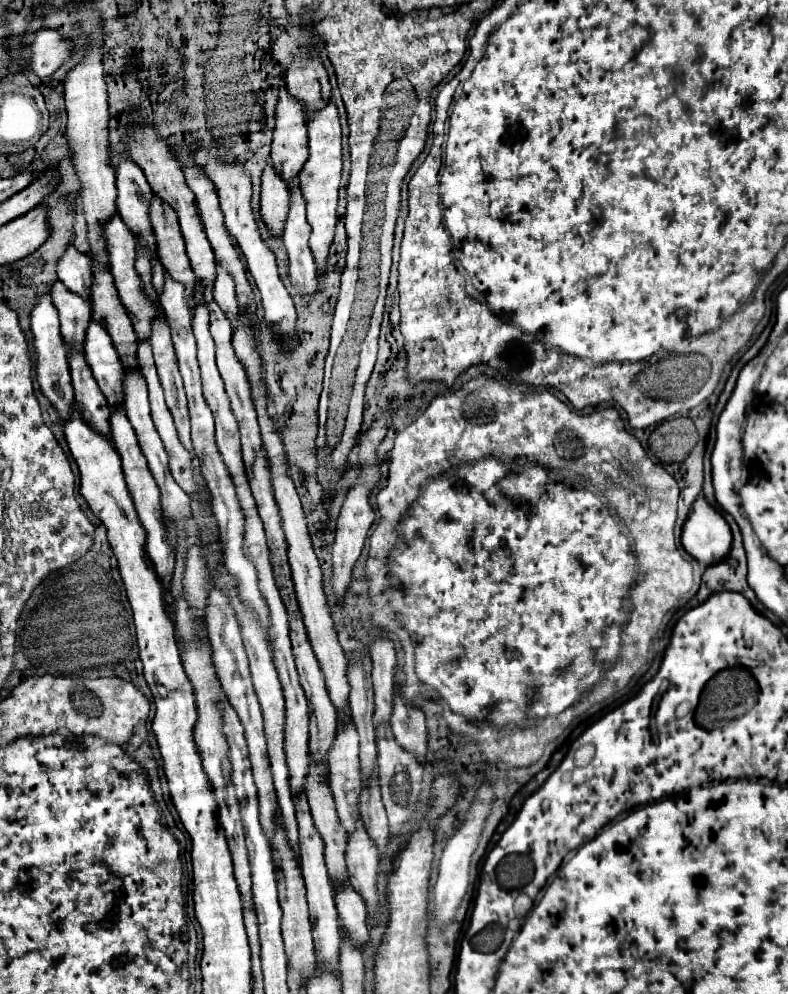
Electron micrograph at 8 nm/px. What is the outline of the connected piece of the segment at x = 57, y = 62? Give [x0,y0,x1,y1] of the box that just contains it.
[30,30,74,76]

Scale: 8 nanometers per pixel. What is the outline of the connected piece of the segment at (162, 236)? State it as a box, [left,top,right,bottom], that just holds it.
[150,196,196,304]

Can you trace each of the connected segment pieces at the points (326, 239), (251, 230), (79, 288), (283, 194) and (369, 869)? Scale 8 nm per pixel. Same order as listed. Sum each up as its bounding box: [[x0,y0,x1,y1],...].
[[300,102,342,274],[194,148,296,336],[58,246,92,300],[262,164,288,238],[348,822,380,916]]

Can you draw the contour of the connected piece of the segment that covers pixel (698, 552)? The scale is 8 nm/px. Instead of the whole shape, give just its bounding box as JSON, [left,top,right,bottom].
[682,494,732,564]

